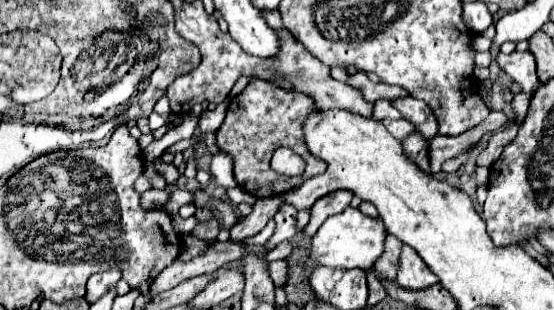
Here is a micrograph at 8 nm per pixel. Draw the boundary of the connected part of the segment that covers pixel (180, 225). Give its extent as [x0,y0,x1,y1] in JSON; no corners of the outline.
[172,214,198,236]

